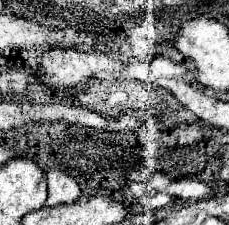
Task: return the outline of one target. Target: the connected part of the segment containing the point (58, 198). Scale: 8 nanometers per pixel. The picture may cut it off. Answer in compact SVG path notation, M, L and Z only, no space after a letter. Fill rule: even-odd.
M51 170L47 172L47 188L49 188L49 198L45 202L47 208L59 206L59 204L73 204L77 202L81 190L79 184L67 176L65 172L59 170Z

